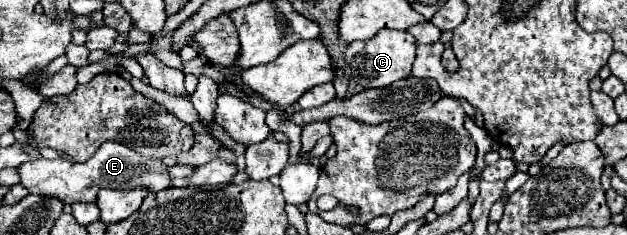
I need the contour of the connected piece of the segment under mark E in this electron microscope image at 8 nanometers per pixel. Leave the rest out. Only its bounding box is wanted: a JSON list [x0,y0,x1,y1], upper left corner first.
[18,142,170,204]

